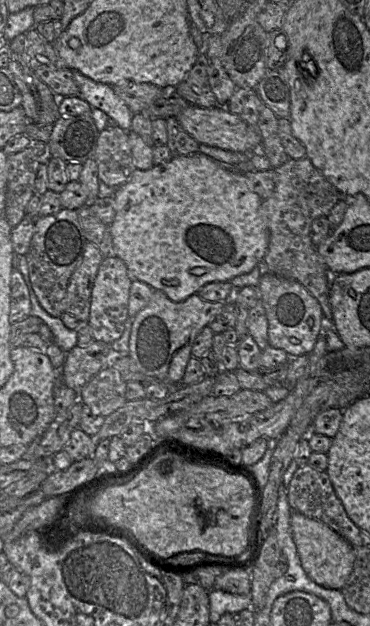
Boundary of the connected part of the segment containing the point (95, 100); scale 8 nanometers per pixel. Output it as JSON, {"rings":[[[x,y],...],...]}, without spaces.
{"rings":[[[77,70],[71,71],[79,89],[78,97],[88,102],[91,108],[106,113],[109,117],[109,127],[120,127],[126,132],[130,131],[131,119],[134,113],[115,94],[112,86],[96,82]]]}

